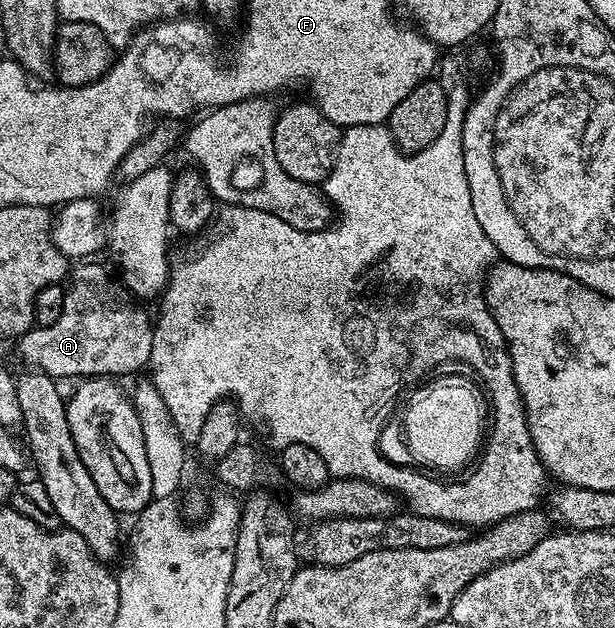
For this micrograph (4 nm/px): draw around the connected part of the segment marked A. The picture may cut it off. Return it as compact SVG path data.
M82 263L78 270L69 278L70 286L65 286L64 307L60 319L51 325L31 328L30 332L21 334L18 349L26 361L31 361L31 366L37 367L49 377L63 379L62 377L74 377L73 379L89 379L91 377L107 377L112 373L134 373L137 369L145 370L150 363L152 351L152 339L154 338L154 325L146 318L142 309L137 309L131 298L94 263Z

